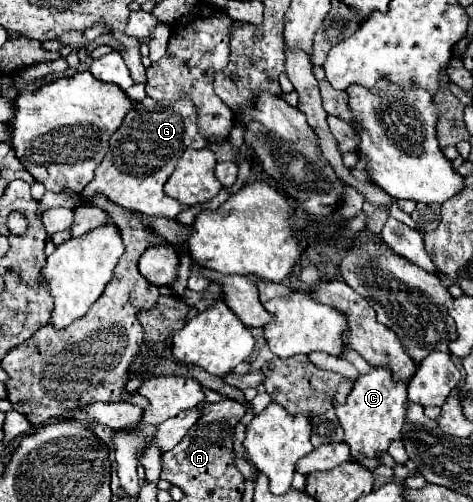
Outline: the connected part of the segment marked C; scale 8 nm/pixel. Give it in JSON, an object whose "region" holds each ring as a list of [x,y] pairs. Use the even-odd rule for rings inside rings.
{"region":[[[373,367],[371,373],[361,375],[347,395],[345,405],[333,405],[337,419],[345,431],[343,443],[349,445],[351,461],[359,461],[363,457],[375,459],[383,455],[391,441],[401,439],[401,427],[405,423],[407,413],[407,397],[405,397],[407,385],[401,381],[393,381],[389,369],[385,367]]]}

